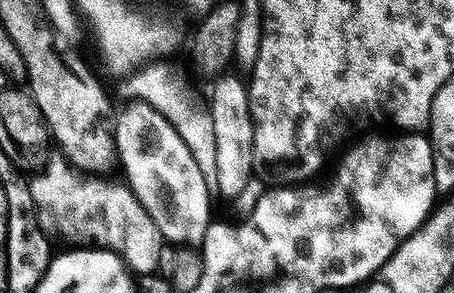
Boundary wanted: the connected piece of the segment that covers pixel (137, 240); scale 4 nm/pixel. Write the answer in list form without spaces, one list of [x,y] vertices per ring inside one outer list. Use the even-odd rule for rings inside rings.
[[[46,160],[28,178],[34,206],[46,209],[53,216],[53,225],[69,243],[97,246],[113,250],[134,274],[156,273],[163,238],[159,227],[135,199],[128,184],[108,181],[93,171],[77,168],[72,161]],[[33,177],[33,178],[32,178]]]

